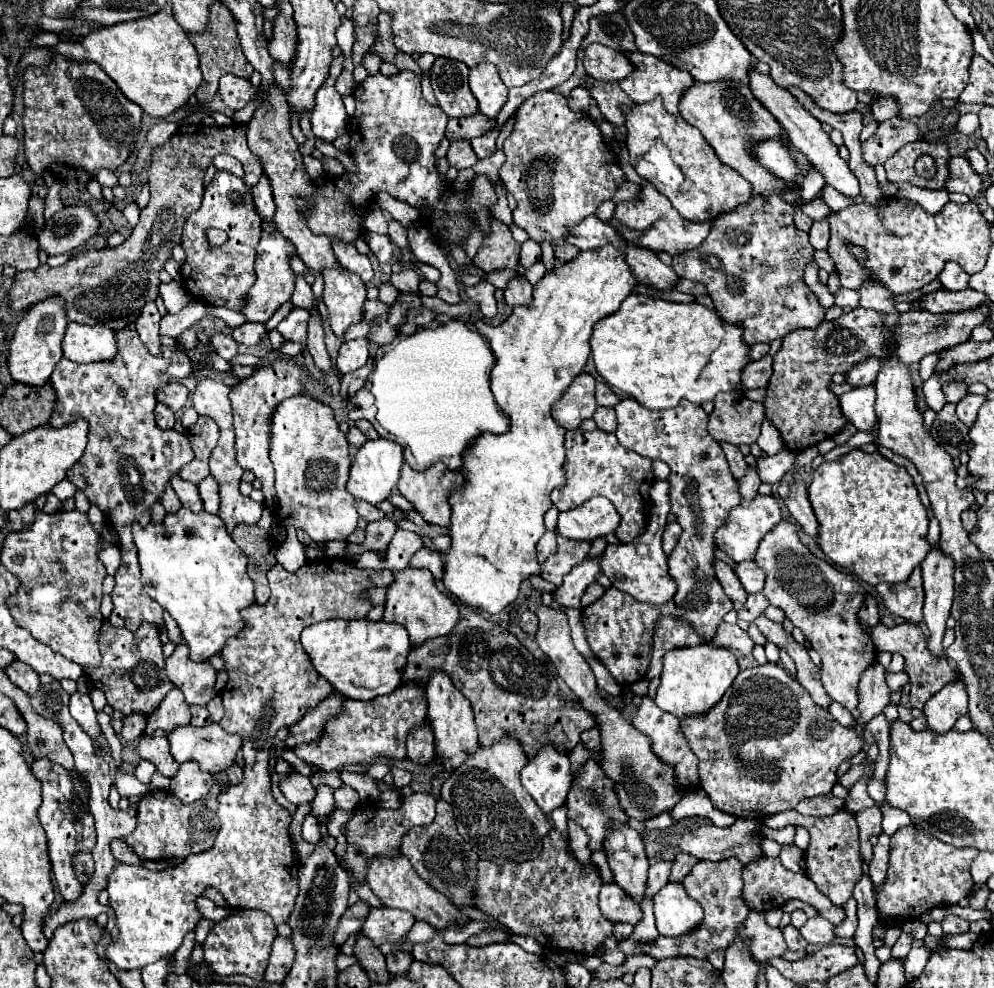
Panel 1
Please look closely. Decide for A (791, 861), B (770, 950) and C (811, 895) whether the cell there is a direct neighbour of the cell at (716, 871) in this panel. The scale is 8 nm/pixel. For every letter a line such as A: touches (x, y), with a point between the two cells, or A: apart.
A: apart
B: touches (741, 923)
C: touches (741, 890)

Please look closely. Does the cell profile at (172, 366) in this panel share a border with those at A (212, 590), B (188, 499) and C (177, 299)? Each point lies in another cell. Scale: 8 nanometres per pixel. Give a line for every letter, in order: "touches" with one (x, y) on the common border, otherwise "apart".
A: touches (145, 592)
B: touches (171, 477)
C: apart

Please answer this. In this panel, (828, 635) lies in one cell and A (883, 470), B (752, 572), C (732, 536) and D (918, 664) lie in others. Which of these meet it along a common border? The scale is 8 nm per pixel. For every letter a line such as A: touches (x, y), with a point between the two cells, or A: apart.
A: touches (844, 570)
B: touches (763, 573)
C: touches (763, 538)
D: touches (872, 640)

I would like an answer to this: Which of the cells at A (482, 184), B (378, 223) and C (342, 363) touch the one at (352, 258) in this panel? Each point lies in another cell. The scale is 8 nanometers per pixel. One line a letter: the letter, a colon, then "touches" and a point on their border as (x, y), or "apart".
A: touches (342, 241)
B: apart
C: apart

